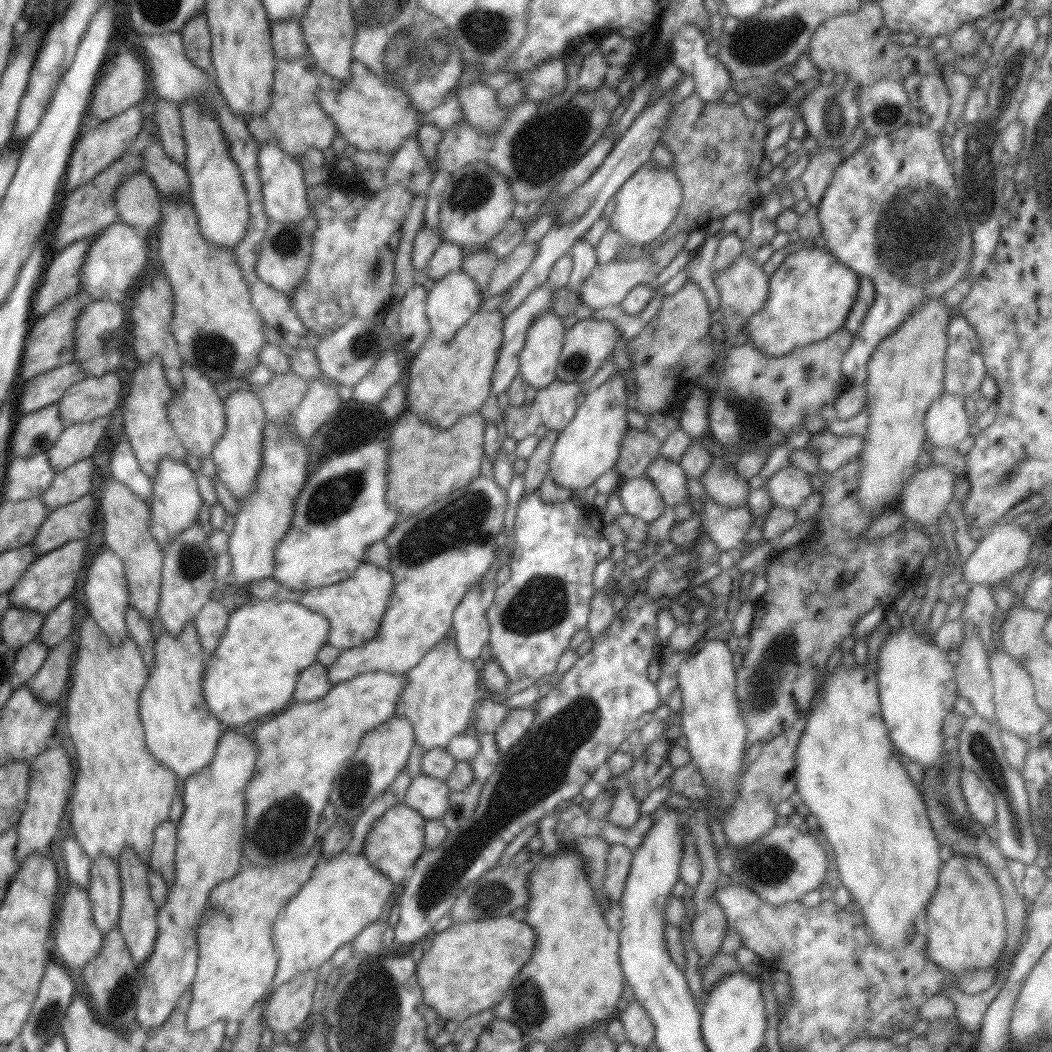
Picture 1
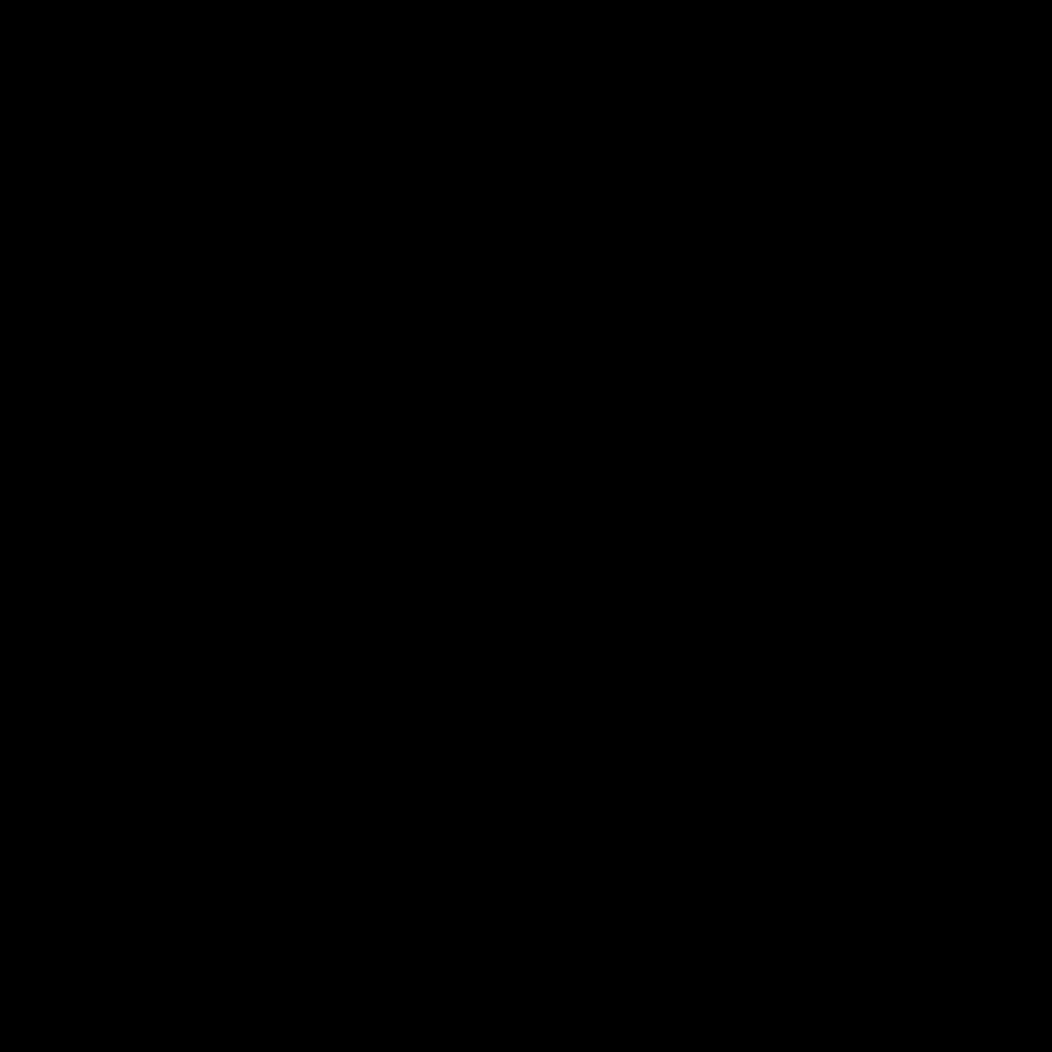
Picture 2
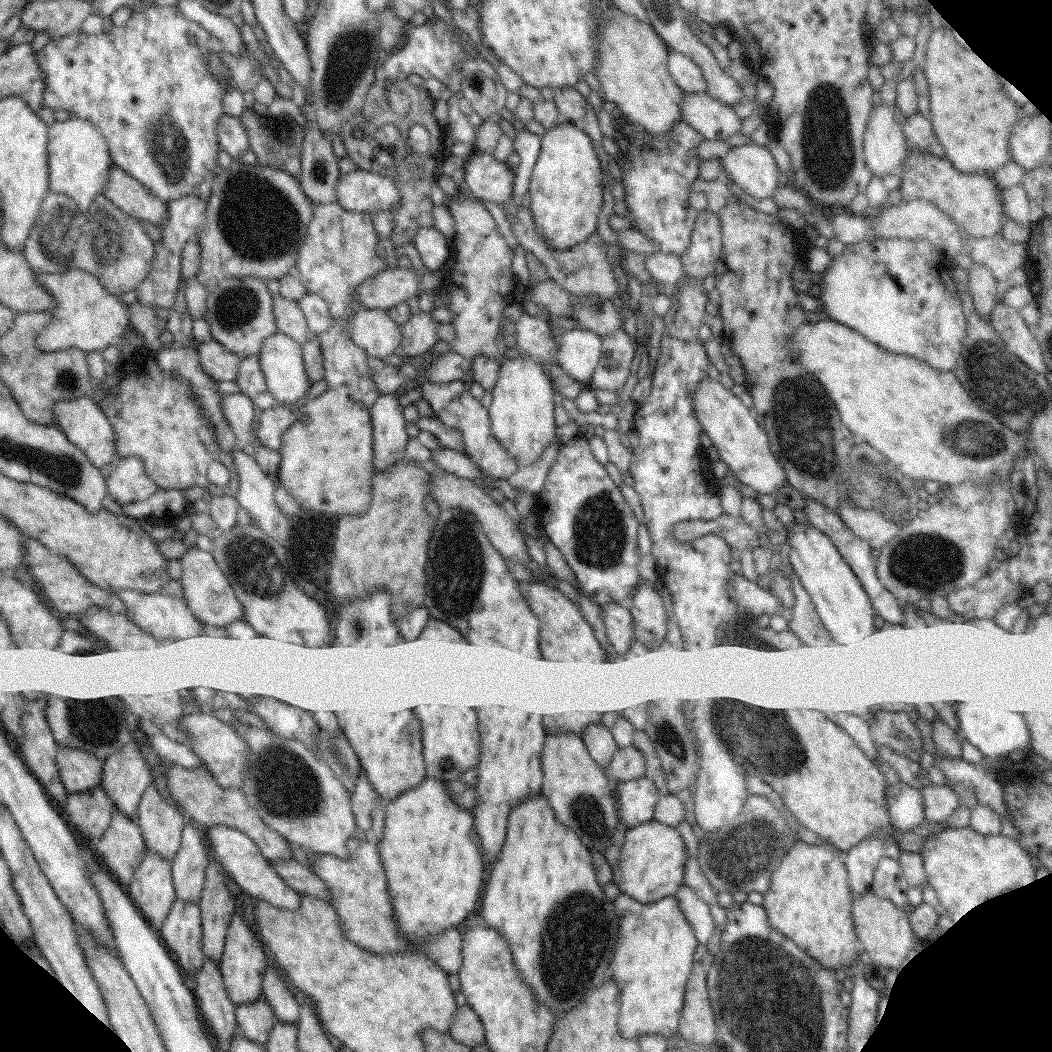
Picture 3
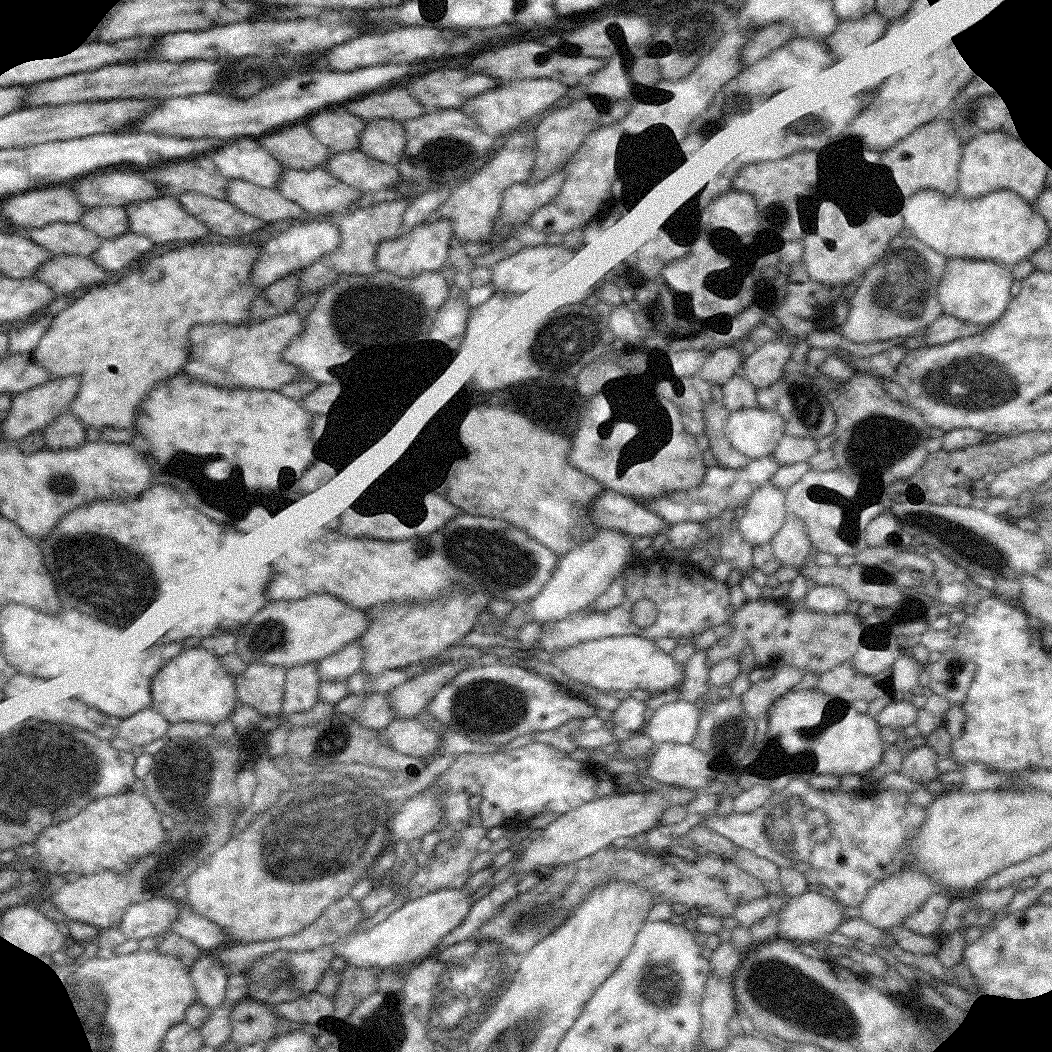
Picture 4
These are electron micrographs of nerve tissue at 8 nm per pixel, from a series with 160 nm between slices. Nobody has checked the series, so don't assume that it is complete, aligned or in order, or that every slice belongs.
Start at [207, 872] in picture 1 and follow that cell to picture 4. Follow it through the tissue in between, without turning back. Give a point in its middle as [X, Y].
[32, 494]

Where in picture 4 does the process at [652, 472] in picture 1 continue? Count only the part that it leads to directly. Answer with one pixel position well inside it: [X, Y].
[675, 722]

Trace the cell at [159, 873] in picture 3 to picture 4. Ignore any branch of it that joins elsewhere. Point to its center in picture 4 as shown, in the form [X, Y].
[247, 159]

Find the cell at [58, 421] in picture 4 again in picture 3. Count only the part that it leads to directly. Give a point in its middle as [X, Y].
[465, 1026]

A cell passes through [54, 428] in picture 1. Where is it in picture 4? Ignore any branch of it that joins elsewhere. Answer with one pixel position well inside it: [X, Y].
[296, 148]

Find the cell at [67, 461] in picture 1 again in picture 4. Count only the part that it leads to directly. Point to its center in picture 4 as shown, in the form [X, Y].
[316, 192]

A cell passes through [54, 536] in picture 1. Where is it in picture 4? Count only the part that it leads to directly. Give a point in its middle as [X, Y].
[220, 218]

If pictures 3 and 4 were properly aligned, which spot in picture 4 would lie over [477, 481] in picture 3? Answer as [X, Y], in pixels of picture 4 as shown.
[589, 614]

